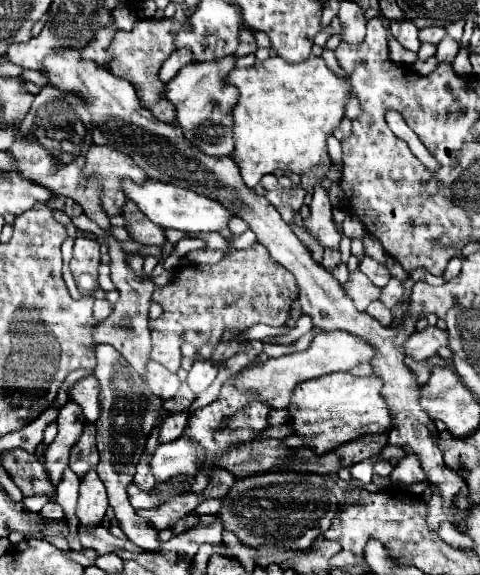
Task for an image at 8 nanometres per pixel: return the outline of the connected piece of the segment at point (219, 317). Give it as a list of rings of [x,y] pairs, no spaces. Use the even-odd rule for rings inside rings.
[[[260,243],[249,250],[234,250],[222,262],[214,265],[180,266],[164,288],[154,290],[154,302],[158,302],[164,312],[160,318],[150,320],[150,360],[176,372],[182,360],[182,342],[192,342],[198,346],[208,342],[218,344],[224,332],[244,332],[248,326],[258,322],[284,326],[290,318],[296,298],[298,286],[294,276],[284,266],[280,266]],[[168,308],[174,308],[174,316],[168,316]]]

